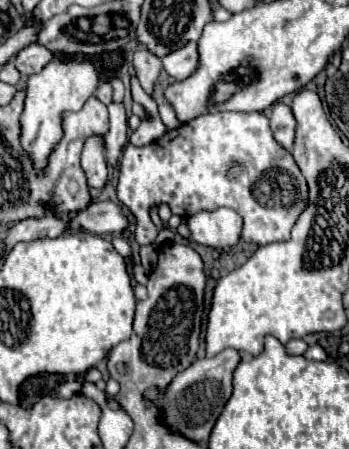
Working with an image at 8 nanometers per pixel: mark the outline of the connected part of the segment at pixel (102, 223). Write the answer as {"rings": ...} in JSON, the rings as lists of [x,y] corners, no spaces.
{"rings":[[[106,200],[92,202],[86,210],[72,216],[70,224],[70,230],[88,230],[92,234],[118,234],[130,224],[130,220],[124,214],[122,206],[112,200]]]}

